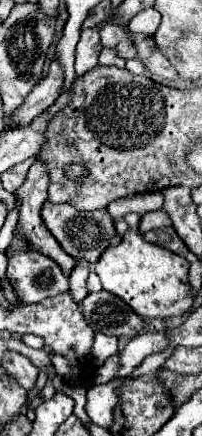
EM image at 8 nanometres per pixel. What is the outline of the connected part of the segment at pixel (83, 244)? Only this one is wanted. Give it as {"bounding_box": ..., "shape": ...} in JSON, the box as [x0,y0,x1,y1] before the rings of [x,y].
{"bounding_box":[41,202,117,264],"shape":[[[45,202],[41,208],[41,218],[43,218],[47,230],[57,238],[57,242],[69,256],[87,260],[89,264],[95,264],[99,260],[103,250],[107,250],[111,246],[111,238],[117,234],[115,222],[113,222],[111,214],[107,212],[107,208],[95,210],[95,212],[81,212],[69,202],[63,202],[63,204]]]}

